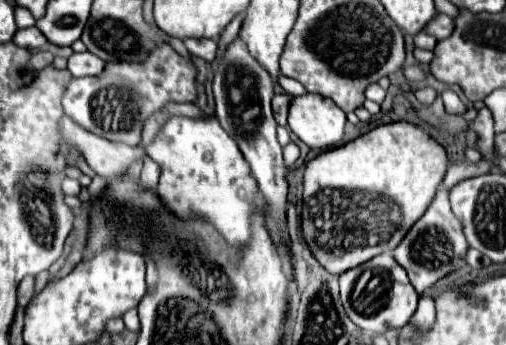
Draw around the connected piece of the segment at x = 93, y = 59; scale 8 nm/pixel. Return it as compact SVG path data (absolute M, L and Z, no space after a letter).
M91 52L73 54L69 58L69 72L73 76L97 76L103 72L103 68L105 68L105 62L97 56L93 56Z

